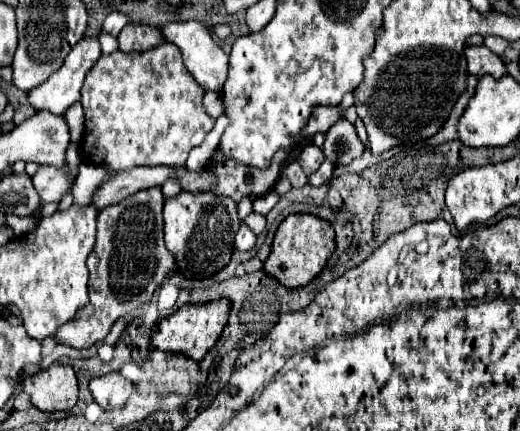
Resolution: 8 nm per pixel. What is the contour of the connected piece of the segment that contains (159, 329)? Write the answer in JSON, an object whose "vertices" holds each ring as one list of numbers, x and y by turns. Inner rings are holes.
{"vertices":[[228,299,182,305,178,311,174,311,170,317,162,319,156,325,156,329,152,333,152,347,162,349,162,351,172,351,172,353,184,353,194,361,204,359,204,355,220,339,226,323,228,323,228,317,230,317,230,307,232,305]]}

